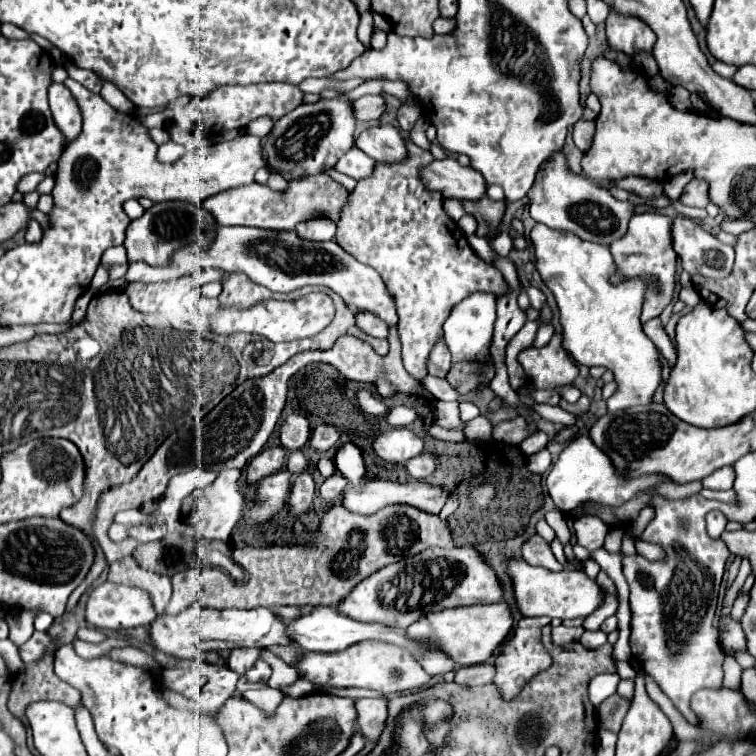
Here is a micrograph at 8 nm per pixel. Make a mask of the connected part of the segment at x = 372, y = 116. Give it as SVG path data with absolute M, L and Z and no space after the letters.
M363 95L351 101L351 109L357 121L377 121L385 111L385 101L381 95Z

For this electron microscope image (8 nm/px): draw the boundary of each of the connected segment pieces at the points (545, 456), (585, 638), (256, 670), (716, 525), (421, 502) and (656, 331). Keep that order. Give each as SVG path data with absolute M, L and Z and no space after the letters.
M543 449L543 451L535 453L535 455L531 455L525 465L527 465L527 469L531 473L545 473L549 469L549 465L551 465L551 455L549 455L547 449Z
M585 631L581 635L581 643L587 647L587 649L599 649L601 645L607 643L607 635L603 631Z
M259 659L247 673L245 673L245 679L249 683L267 683L267 679L271 677L271 667L269 663L265 663L263 659Z
M711 511L711 513L707 513L706 524L707 535L709 535L711 539L719 539L721 533L725 531L727 519L725 519L725 515L723 515L721 511Z
M371 479L367 483L349 483L345 493L343 493L343 499L341 499L341 505L349 511L355 511L355 513L361 513L361 515L371 515L375 513L377 509L385 507L385 505L395 505L395 503L405 503L405 505L413 505L421 511L427 511L431 515L439 515L445 501L447 501L449 493L443 489L443 487L435 487L431 483L425 483L425 481L413 481L413 483L395 483L395 481L383 481L383 479Z
M655 317L651 321L647 321L647 323L643 323L643 331L667 359L669 367L673 367L675 361L677 361L677 349L671 343L660 318Z

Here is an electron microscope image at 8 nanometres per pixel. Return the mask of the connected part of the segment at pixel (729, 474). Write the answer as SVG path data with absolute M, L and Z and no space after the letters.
M725 466L721 469L714 471L712 475L709 475L703 479L703 487L705 489L731 489L731 481L735 479L735 471L733 466Z

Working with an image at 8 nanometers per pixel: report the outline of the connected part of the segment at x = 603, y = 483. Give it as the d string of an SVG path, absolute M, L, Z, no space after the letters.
M579 435L565 445L563 453L559 455L559 461L553 465L551 473L547 475L547 489L549 489L549 495L559 511L569 513L577 505L569 515L573 519L579 519L579 517L587 515L585 505L579 505L579 503L593 501L593 503L603 503L609 507L621 507L635 493L639 493L659 481L667 481L667 479L663 479L659 475L645 475L645 477L637 477L633 481L619 477L611 459L607 459L607 455L601 453L599 447L595 447L587 435Z

